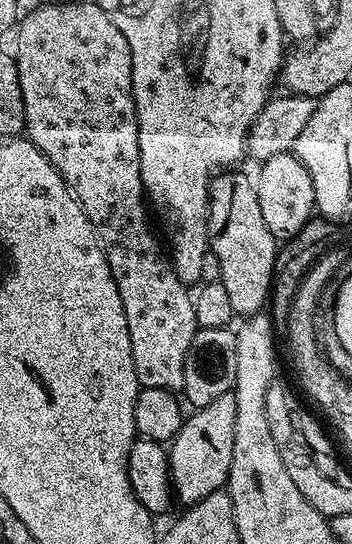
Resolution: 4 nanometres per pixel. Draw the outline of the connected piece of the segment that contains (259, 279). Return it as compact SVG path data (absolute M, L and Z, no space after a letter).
M223 170L213 177L210 182L210 252L219 259L220 282L224 290L228 290L228 299L232 302L235 317L245 318L259 315L267 307L270 299L270 283L274 273L274 259L278 253L279 245L276 237L268 226L264 226L264 213L260 210L258 185L250 180L242 170Z

